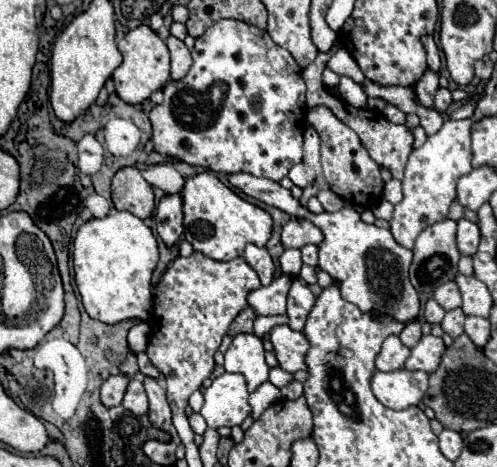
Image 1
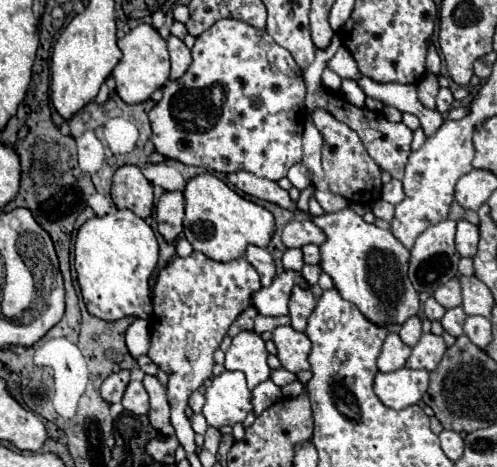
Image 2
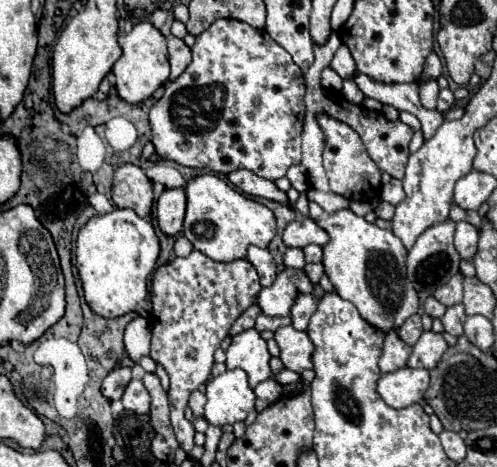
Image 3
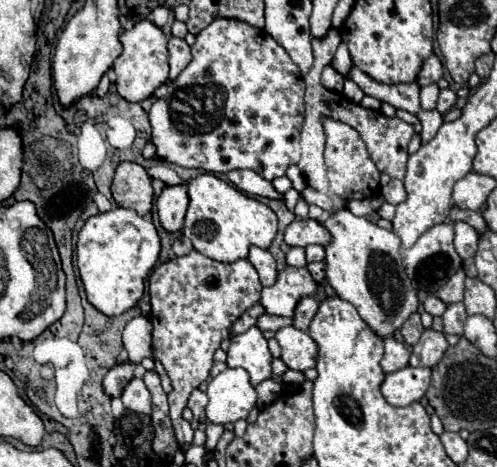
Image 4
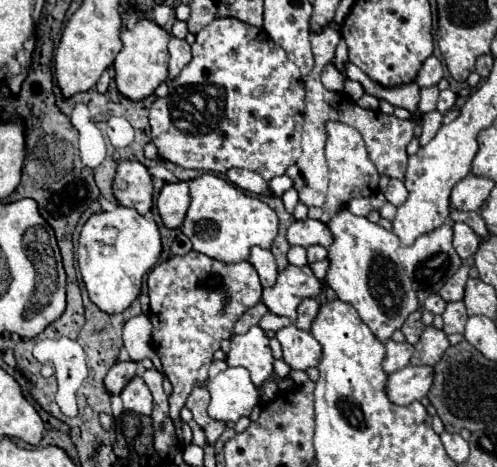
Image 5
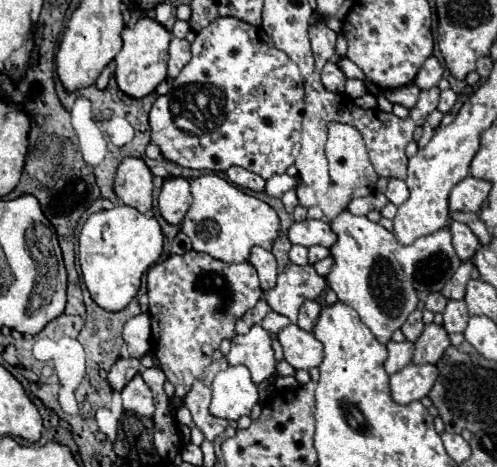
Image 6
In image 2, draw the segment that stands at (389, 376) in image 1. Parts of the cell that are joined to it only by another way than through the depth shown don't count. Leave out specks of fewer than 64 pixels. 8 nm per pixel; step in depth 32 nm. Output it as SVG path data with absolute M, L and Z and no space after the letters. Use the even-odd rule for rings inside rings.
M400 368L396 372L378 374L374 382L376 396L390 408L402 410L406 406L418 404L428 390L428 372Z

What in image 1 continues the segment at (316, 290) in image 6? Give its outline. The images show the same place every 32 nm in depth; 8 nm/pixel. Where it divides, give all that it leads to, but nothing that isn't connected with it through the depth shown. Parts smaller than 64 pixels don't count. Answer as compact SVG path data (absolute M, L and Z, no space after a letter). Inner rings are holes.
M280 274L272 280L270 286L262 286L248 294L248 304L254 308L258 316L274 316L286 314L286 296L294 276Z

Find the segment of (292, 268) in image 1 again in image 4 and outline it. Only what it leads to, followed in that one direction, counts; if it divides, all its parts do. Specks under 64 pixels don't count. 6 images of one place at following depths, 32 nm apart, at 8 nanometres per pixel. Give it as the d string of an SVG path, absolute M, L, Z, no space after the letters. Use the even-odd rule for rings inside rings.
M290 248L286 254L286 262L290 266L306 266L306 256L304 256L304 248Z

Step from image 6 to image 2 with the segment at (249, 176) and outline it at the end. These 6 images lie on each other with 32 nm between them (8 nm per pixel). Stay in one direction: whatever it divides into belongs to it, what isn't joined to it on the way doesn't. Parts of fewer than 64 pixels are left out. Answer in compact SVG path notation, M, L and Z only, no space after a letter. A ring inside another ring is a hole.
M232 172L228 174L228 180L230 184L234 184L238 190L242 190L244 194L252 196L252 198L260 198L260 200L268 200L268 202L274 202L282 208L288 208L292 212L298 212L296 208L296 202L288 196L286 190L282 190L276 182L272 180L266 180L266 178L258 178L254 176L252 172Z

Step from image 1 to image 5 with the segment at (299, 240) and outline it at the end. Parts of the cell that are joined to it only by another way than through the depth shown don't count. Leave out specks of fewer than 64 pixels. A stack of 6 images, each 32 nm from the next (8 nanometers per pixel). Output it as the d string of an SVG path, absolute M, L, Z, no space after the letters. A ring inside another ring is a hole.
M294 220L288 228L288 234L286 234L288 242L292 246L314 246L314 244L320 244L320 246L330 246L334 242L334 236L330 232L330 228L320 222L320 220Z

